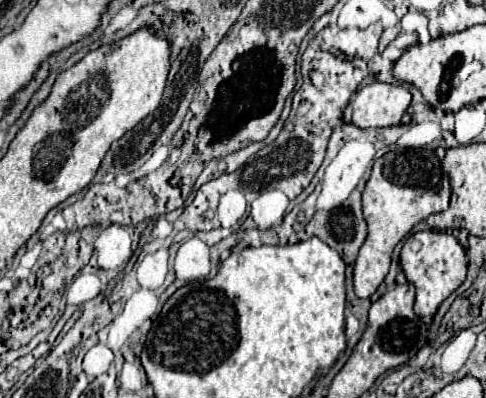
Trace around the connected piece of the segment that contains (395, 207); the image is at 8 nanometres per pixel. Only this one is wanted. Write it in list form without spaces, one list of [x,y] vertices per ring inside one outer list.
[[[395,149],[379,157],[363,191],[363,215],[367,221],[367,239],[355,261],[355,295],[371,297],[389,273],[395,245],[411,233],[411,229],[433,213],[449,207],[451,185],[435,151],[429,149]]]

